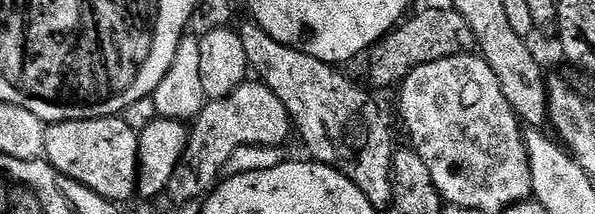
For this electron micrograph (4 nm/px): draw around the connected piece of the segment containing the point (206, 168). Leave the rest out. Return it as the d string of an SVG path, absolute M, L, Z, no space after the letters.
M248 79L224 97L208 100L200 109L187 134L183 159L171 177L169 193L175 197L206 194L216 184L218 173L226 167L235 149L242 145L279 145L292 133L291 116L285 111L285 103L262 80Z

